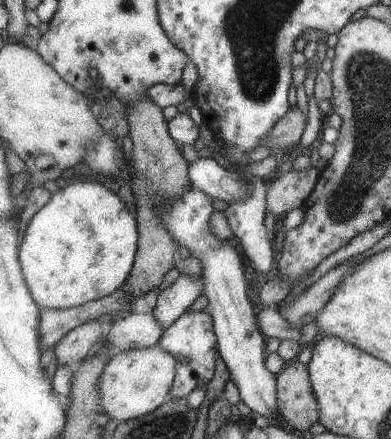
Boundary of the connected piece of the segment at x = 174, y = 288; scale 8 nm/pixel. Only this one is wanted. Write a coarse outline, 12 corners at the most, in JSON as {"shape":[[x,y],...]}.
{"shape":[[180,274],[151,313],[164,330],[204,292],[202,276]]}

